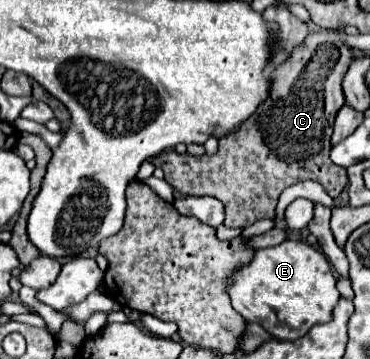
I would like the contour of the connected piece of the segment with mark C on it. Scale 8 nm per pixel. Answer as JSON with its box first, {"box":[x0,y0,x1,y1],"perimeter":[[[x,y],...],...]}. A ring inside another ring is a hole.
{"box":[151,30,351,228],"perimeter":[[[335,30],[309,34],[291,54],[289,62],[273,70],[267,98],[239,130],[221,136],[215,154],[195,158],[187,152],[177,154],[175,150],[167,150],[151,158],[151,162],[165,172],[165,180],[181,194],[219,198],[225,204],[225,226],[229,228],[243,228],[259,218],[275,218],[279,194],[301,180],[315,180],[325,186],[329,196],[337,198],[347,186],[347,170],[331,162],[329,150],[335,108],[345,104],[341,82],[351,60],[351,50],[339,40]],[[261,118],[275,118],[275,128],[279,128],[279,156],[267,146],[263,128],[269,126],[261,126]]]}

